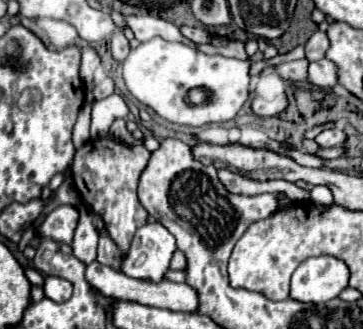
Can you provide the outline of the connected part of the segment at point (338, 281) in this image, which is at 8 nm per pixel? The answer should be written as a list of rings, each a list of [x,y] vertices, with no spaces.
[[[311,257],[291,277],[289,297],[301,303],[325,303],[347,287],[347,265],[335,257]]]

